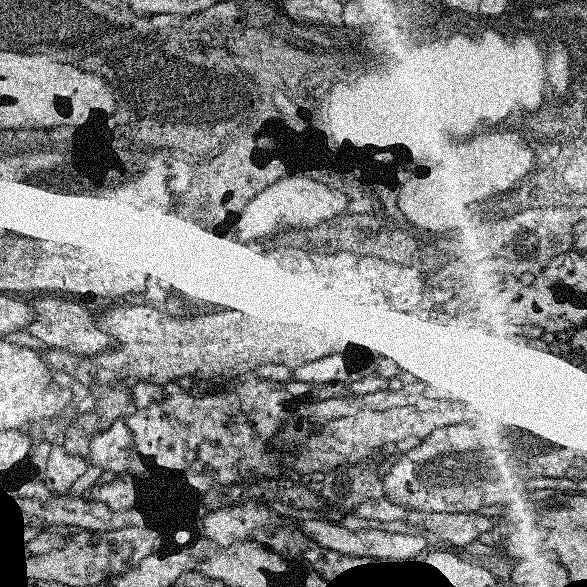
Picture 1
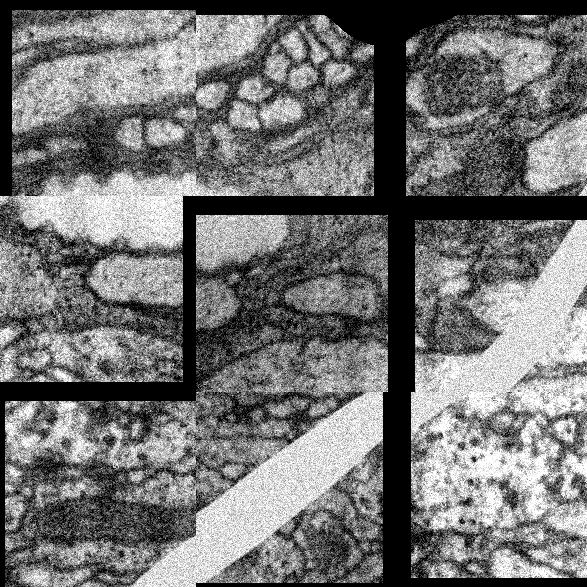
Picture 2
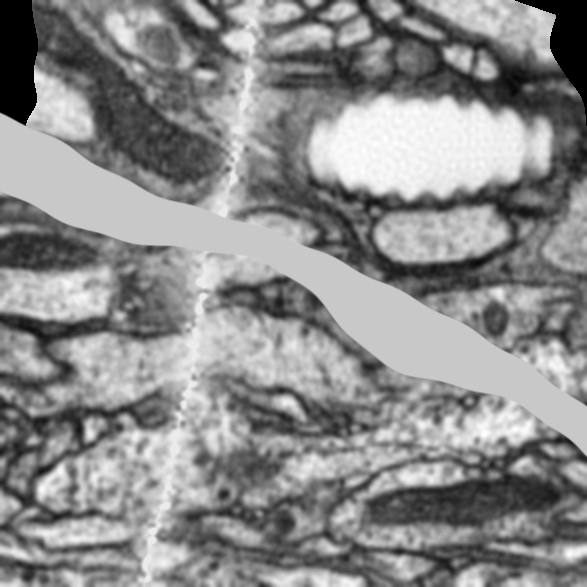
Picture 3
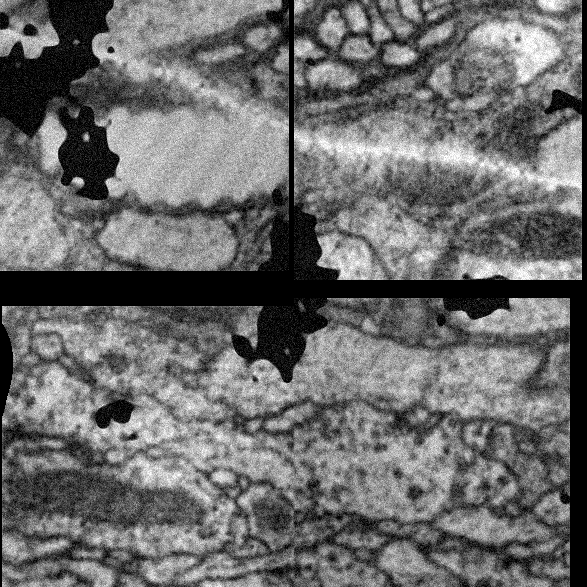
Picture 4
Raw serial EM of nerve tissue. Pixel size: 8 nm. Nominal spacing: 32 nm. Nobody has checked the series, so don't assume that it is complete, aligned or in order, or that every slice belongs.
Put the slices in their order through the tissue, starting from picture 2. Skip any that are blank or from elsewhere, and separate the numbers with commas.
2, 4, 3, 1

